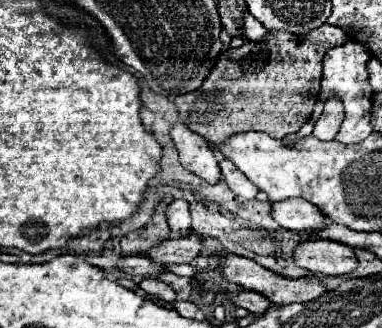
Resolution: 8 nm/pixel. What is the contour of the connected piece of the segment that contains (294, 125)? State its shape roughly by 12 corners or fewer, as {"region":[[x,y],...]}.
{"region":[[329,23],[221,53],[175,97],[205,139],[297,133],[319,99]]}

